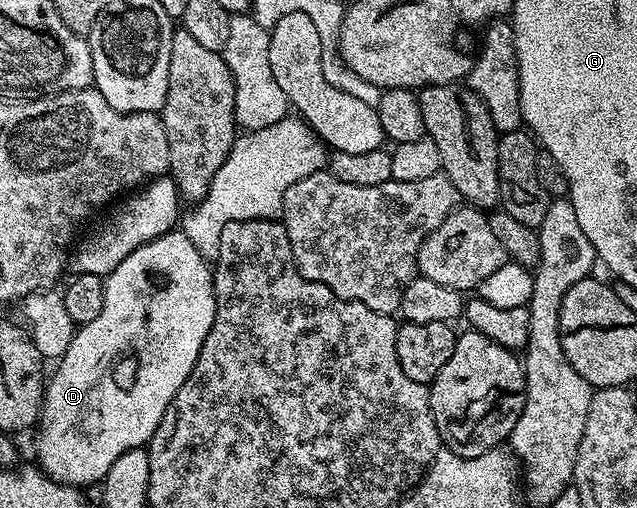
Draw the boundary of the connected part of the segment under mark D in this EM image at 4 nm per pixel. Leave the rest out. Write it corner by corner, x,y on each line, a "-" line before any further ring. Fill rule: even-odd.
171,231
136,247
120,267
116,267
112,272
107,273
104,287
104,308
100,310
100,315
92,319
92,323
80,325
75,328
72,343
68,343
68,351
57,362
58,370
54,374
49,374
44,385
44,396
42,398
42,412
36,422
38,429
38,461
37,468
41,469
47,477
58,481
62,485
73,485
75,487
87,487
90,484
105,482
108,471
112,471
112,463
120,459
133,449
140,449
149,446
152,435
156,427
160,427
160,419
164,419
164,411
168,411
168,403
184,387
184,379
192,371
196,359
200,355
200,347
204,347
204,339
214,322
214,312
216,311
216,299
214,298
214,274
207,258
196,251
196,247
186,238
186,234
181,231

